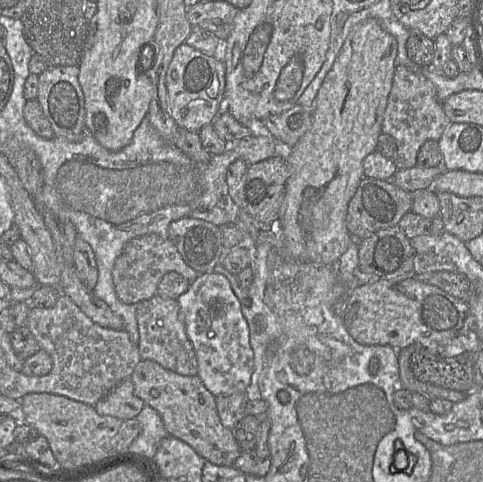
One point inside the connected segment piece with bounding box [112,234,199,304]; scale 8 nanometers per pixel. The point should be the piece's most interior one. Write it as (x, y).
(144, 260)

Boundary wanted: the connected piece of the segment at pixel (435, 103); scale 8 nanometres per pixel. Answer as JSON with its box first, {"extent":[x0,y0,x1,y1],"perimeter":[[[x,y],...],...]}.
{"extent":[381,66,450,170],"perimeter":[[[396,66],[381,130],[396,140],[394,162],[398,170],[414,167],[421,146],[428,140],[439,141],[450,123],[433,83],[421,73]]]}

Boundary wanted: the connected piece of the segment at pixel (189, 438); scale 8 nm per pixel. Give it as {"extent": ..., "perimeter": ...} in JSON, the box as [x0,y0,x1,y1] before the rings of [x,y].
{"extent":[131,359,242,466],"perimeter":[[[141,359],[133,370],[131,380],[134,385],[135,396],[159,413],[171,436],[184,441],[198,455],[215,465],[232,466],[234,464],[242,450],[232,429],[222,425],[217,412],[215,397],[197,375],[180,375],[163,368],[155,361]]]}

